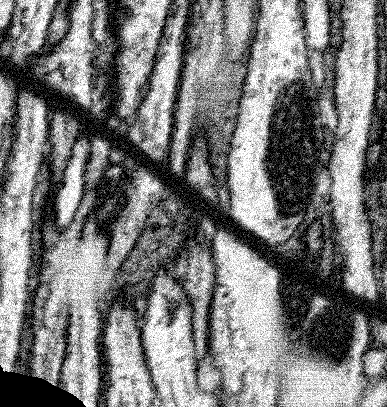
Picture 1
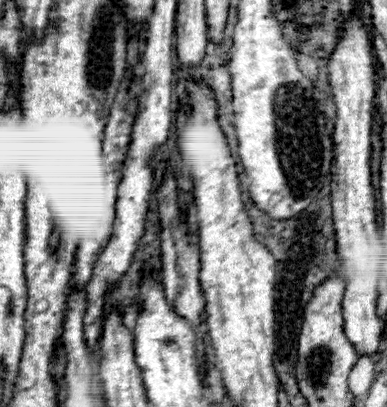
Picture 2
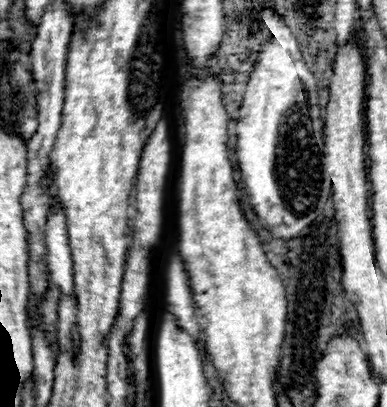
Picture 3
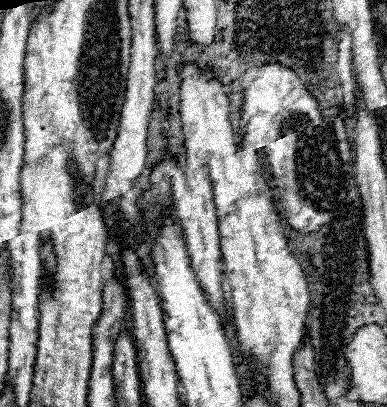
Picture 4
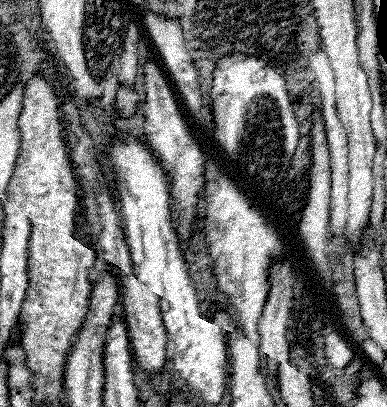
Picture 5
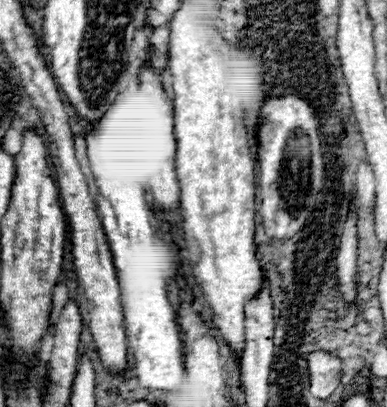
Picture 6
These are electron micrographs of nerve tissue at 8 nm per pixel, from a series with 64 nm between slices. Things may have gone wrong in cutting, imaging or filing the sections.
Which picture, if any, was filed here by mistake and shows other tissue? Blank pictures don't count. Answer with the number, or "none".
none

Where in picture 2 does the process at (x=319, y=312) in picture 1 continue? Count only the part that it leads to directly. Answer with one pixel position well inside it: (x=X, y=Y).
(x=325, y=358)

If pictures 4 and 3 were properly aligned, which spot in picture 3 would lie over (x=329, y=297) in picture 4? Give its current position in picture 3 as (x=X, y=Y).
(x=305, y=305)

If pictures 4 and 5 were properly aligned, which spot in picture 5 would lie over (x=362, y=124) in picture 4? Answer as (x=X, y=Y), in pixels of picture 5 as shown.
(x=313, y=105)

